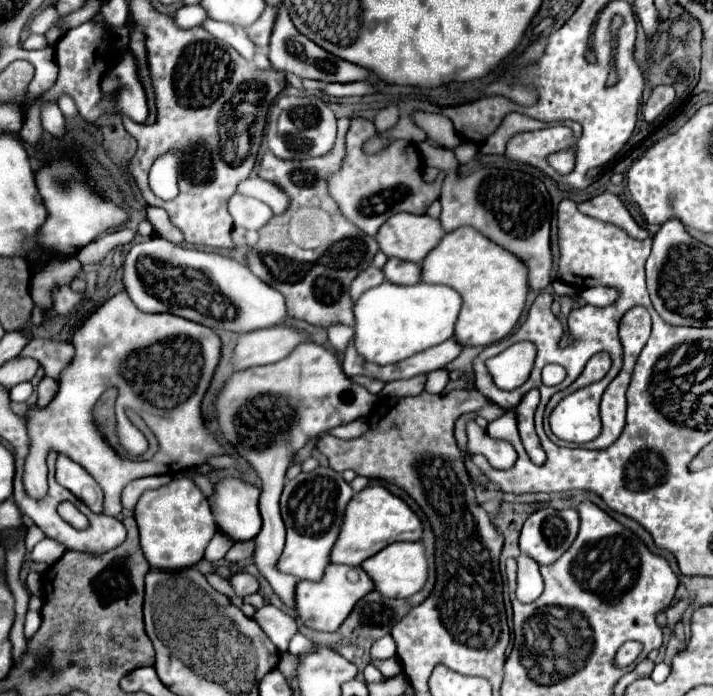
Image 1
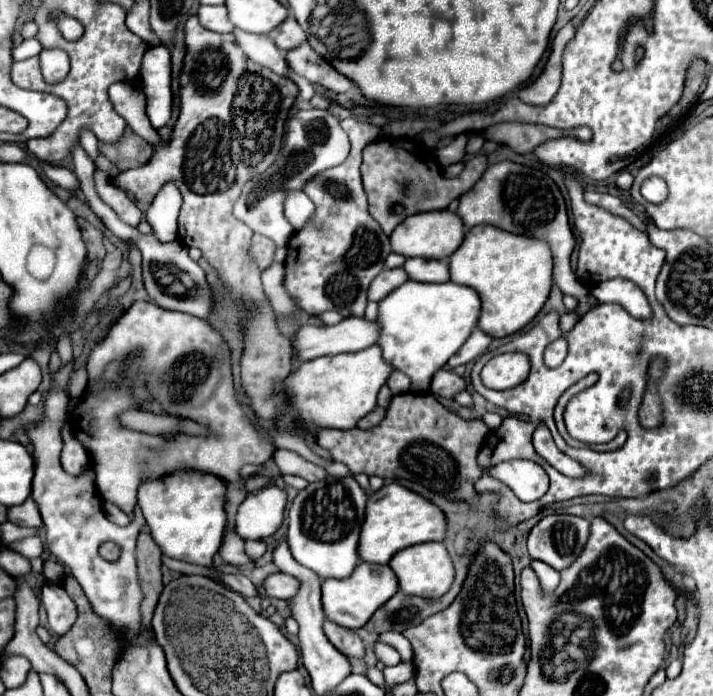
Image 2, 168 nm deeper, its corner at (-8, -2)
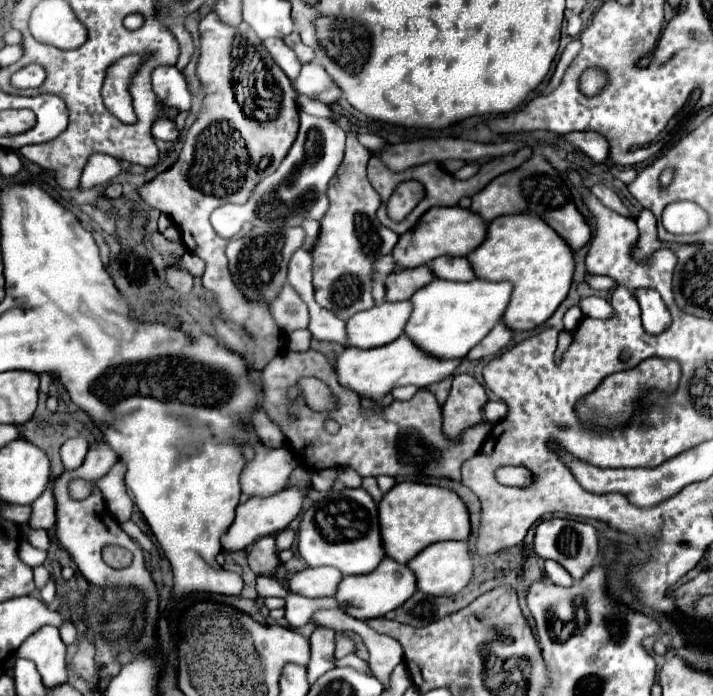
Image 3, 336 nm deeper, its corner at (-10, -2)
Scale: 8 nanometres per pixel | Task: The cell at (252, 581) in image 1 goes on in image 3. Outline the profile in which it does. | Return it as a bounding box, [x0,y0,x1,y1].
[288,566,342,598]

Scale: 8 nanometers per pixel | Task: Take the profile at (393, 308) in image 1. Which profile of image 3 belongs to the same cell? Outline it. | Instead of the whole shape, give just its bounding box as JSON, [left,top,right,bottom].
[406,278,512,358]

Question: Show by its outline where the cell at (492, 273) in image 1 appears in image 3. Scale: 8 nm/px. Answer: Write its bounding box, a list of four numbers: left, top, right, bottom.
[468,214,574,330]

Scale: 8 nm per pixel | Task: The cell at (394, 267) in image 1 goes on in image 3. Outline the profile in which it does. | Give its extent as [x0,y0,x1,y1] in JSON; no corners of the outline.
[432,256,476,282]

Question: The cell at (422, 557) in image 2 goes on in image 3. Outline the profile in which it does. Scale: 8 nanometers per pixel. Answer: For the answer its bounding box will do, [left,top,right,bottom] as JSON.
[408,540,474,596]

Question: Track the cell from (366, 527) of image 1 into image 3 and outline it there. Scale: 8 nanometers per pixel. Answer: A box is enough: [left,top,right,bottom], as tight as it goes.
[378,482,470,564]

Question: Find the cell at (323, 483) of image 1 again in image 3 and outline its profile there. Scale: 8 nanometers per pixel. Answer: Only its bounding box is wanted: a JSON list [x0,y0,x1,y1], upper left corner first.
[298,488,384,574]

